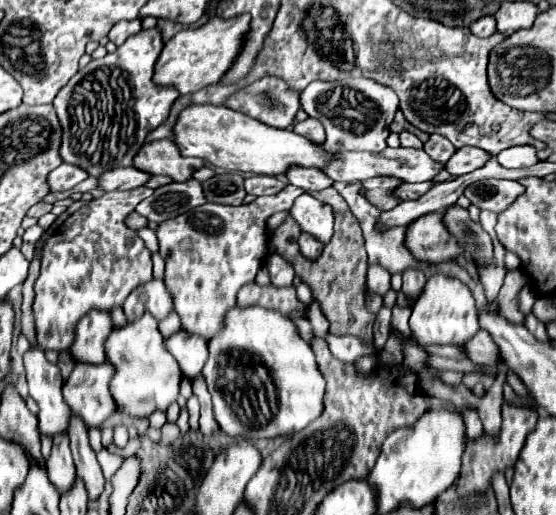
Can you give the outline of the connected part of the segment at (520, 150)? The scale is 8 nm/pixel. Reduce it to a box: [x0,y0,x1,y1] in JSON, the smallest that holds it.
[497,146,537,168]

